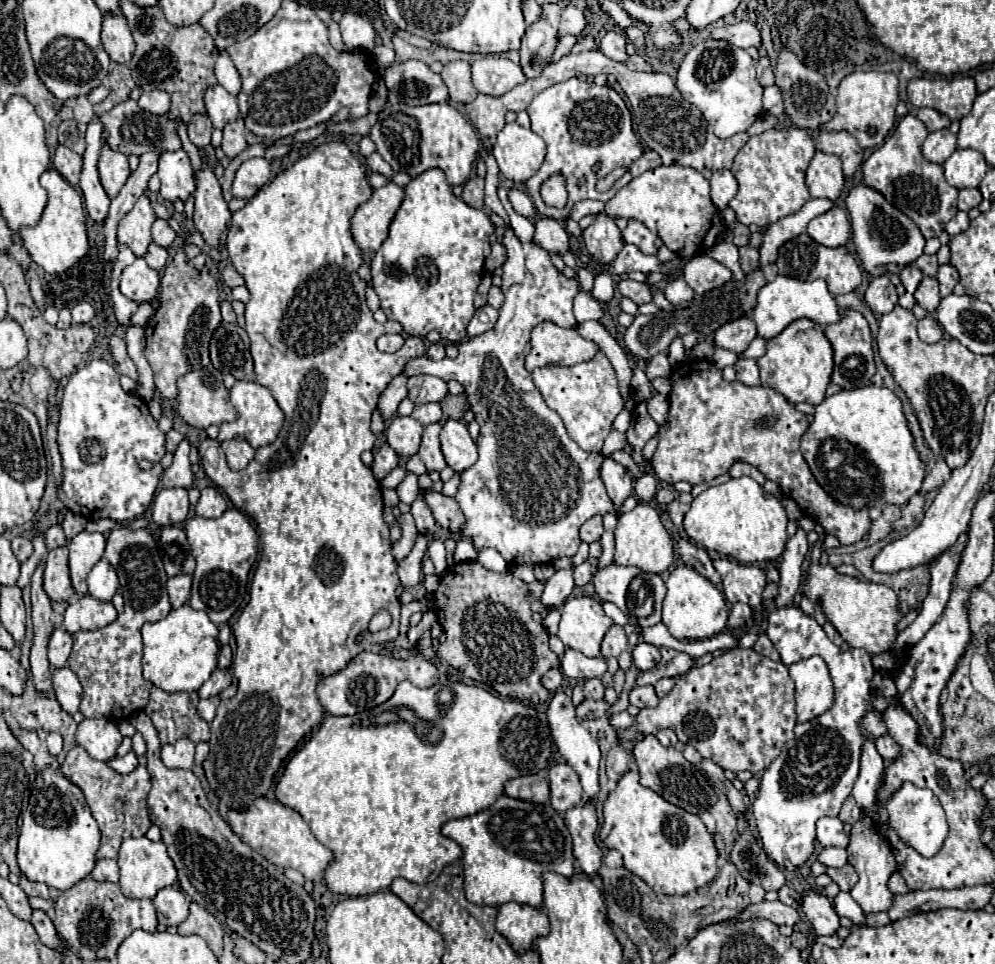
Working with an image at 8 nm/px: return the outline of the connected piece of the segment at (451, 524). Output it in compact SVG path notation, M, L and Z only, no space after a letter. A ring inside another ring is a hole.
M428 493L426 503L428 503L436 523L442 529L448 529L450 533L458 535L458 529L462 529L462 521L466 521L466 519L464 519L462 509L454 501L454 497L444 497L440 493Z

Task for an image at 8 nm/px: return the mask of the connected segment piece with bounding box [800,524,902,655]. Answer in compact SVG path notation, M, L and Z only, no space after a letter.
M816 524L814 531L820 534L820 543L813 545L806 583L800 585L802 595L806 595L814 605L816 603L822 605L826 619L836 627L836 631L850 647L864 649L870 655L890 651L892 641L898 635L896 623L902 619L902 615L898 613L896 593L886 585L876 585L872 581L862 581L858 577L842 575L832 565L820 565L824 529Z

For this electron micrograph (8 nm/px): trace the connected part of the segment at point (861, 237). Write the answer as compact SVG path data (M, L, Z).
M858 185L846 197L846 207L852 219L852 241L854 241L856 253L860 257L864 271L868 271L870 275L876 277L886 273L886 265L890 263L904 267L908 263L914 263L922 255L926 241L920 229L902 211L892 207L878 191L866 185Z

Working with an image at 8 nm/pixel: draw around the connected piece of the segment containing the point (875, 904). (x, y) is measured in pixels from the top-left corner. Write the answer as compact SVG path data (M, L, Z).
M862 815L858 823L854 823L852 833L850 833L850 845L848 849L848 863L856 869L858 873L858 883L850 891L852 899L862 907L866 915L888 911L890 905L894 905L894 893L888 889L888 879L896 871L896 859L890 849L890 843L882 835L882 831L876 831L874 821L868 815Z

